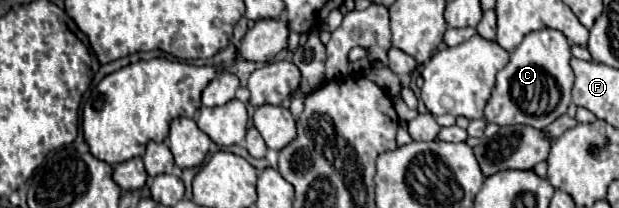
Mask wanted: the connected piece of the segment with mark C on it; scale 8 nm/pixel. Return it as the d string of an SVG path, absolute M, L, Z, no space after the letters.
M543 28L529 32L523 42L511 52L509 64L497 74L497 86L485 106L485 120L503 124L529 124L547 128L553 120L567 112L573 88L573 70L569 66L571 50L563 32Z

